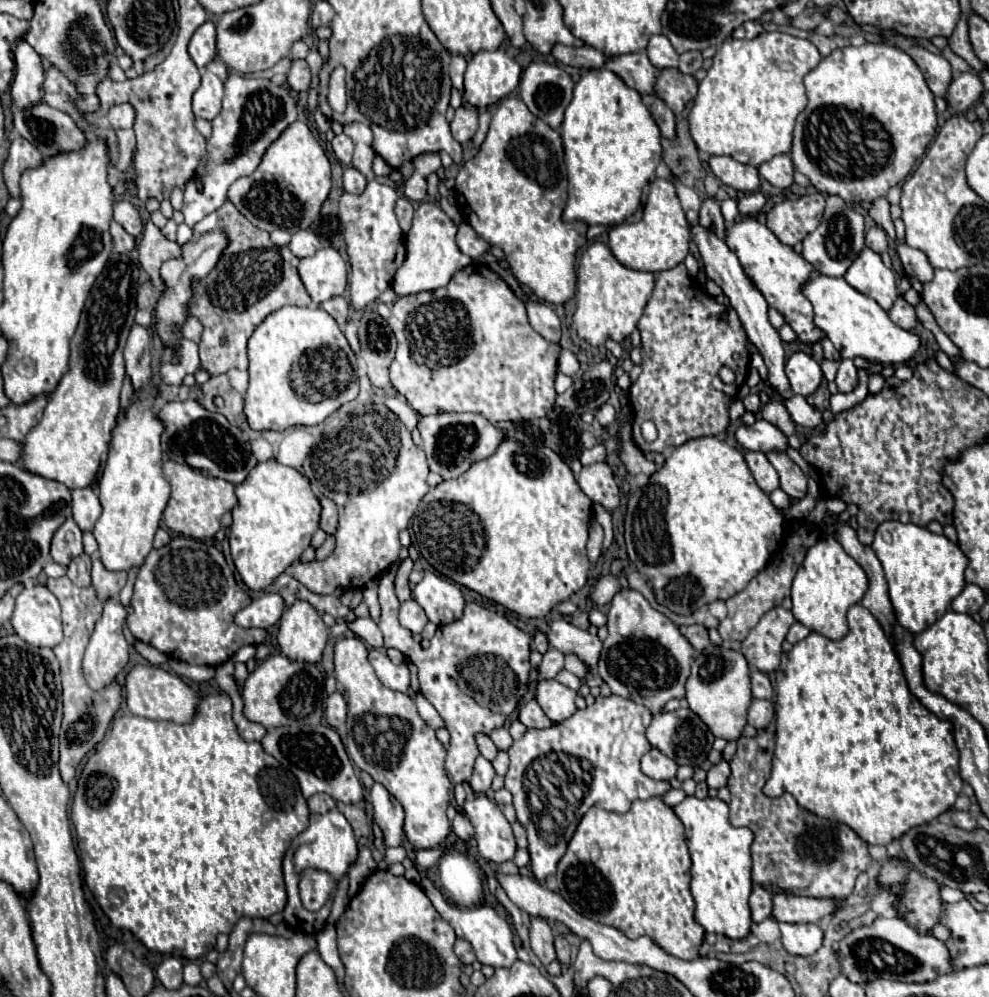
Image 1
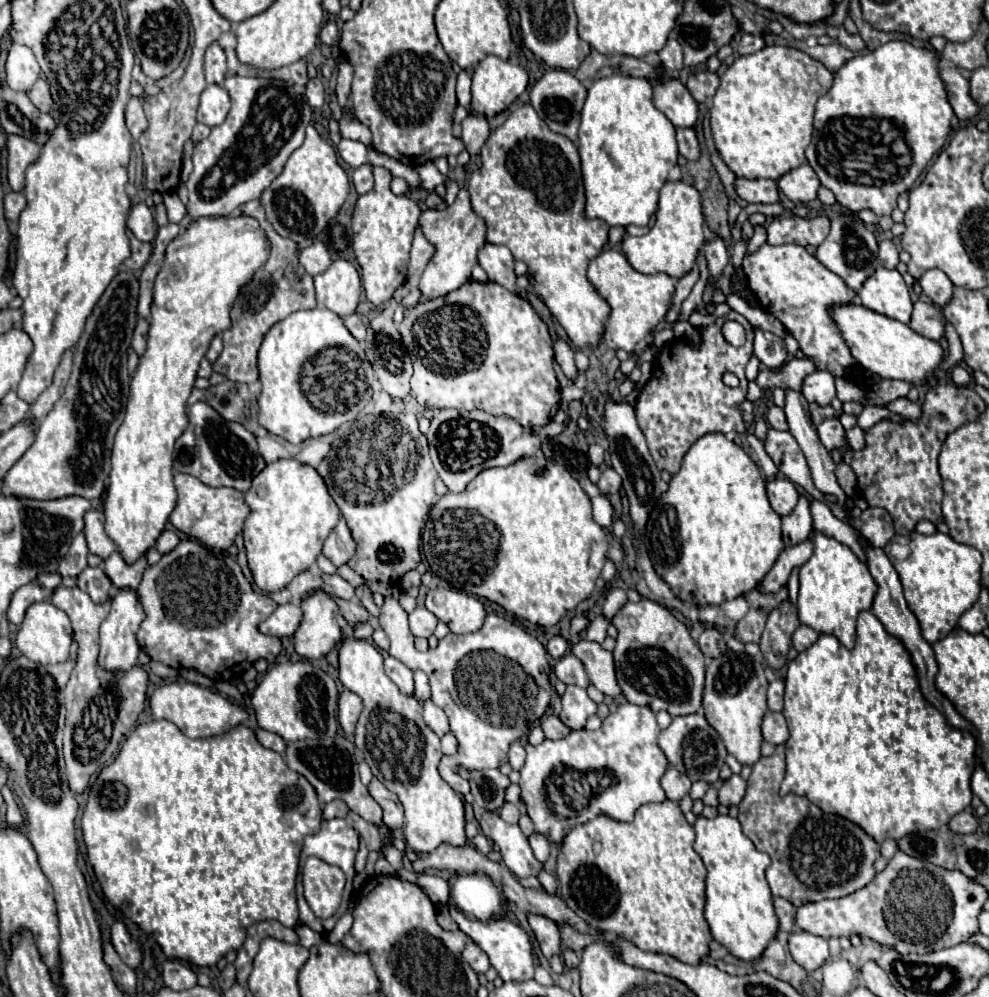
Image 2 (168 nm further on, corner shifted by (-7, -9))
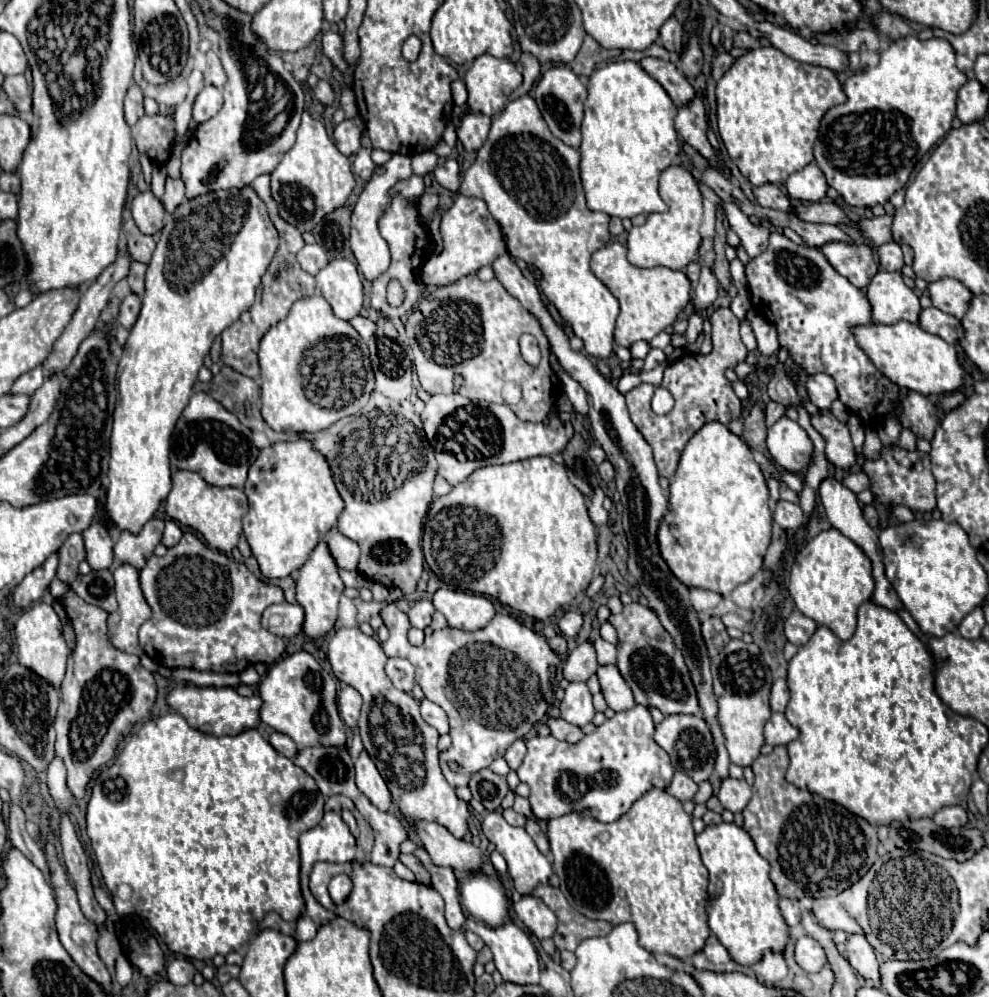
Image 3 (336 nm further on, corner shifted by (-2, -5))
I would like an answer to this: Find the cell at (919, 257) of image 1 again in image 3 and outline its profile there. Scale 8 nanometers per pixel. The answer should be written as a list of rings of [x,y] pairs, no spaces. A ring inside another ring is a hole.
[[[943,278],[939,282],[929,284],[929,294],[935,308],[959,320],[969,310],[969,302],[973,298],[973,294],[959,280],[953,280],[953,278]]]

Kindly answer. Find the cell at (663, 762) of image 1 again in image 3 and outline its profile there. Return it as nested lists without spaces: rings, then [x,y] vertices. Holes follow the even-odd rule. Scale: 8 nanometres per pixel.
[[[675,772],[671,784],[667,786],[667,792],[671,796],[675,796],[677,800],[681,800],[681,802],[691,800],[697,790],[699,790],[699,786],[687,774],[683,774],[683,772]]]

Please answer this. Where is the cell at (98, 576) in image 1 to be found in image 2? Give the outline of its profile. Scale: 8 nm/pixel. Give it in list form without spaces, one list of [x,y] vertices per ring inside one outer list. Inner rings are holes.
[[[112,552],[104,560],[104,574],[110,578],[110,582],[118,590],[126,590],[126,588],[136,590],[144,570],[146,570],[146,558],[138,560],[136,564],[124,564],[124,560],[120,560],[120,554]]]

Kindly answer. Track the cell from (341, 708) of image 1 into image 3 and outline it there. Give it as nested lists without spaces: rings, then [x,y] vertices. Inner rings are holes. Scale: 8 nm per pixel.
[[[341,684],[337,704],[339,704],[339,714],[341,714],[343,722],[345,722],[349,728],[355,728],[355,726],[357,726],[357,720],[359,720],[361,704],[363,704],[361,694],[359,694],[355,688],[351,688],[351,686],[347,686],[347,684]]]

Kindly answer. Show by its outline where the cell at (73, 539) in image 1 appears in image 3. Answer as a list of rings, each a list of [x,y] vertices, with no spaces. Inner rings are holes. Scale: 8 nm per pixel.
[[[71,534],[59,548],[59,568],[57,578],[63,584],[71,584],[77,578],[79,562],[85,558],[85,546],[81,534]]]

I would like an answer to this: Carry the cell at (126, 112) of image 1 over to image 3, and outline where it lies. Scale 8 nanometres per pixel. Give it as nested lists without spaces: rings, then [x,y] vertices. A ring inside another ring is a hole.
[[[133,84],[125,96],[125,120],[133,126],[143,116],[143,90],[141,86]]]

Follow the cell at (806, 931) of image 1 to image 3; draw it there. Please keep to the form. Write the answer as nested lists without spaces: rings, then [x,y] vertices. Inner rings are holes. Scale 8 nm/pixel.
[[[803,936],[795,944],[795,960],[805,972],[819,972],[825,966],[827,956],[823,948],[819,948],[817,940],[811,940],[811,936]]]

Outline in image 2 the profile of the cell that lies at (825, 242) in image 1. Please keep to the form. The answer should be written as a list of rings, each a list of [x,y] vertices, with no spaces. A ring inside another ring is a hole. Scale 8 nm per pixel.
[[[842,212],[840,216],[832,218],[830,234],[816,248],[816,258],[828,270],[838,274],[846,282],[848,288],[852,288],[856,292],[860,290],[860,284],[864,284],[864,280],[880,266],[880,262],[878,262],[878,242],[874,238],[874,234],[860,220],[856,220],[852,212]]]

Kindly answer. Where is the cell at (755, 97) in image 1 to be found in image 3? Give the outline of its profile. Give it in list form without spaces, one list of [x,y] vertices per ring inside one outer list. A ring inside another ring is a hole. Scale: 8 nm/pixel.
[[[761,46],[735,60],[735,64],[717,82],[717,122],[721,140],[741,174],[753,184],[783,184],[793,172],[811,164],[813,144],[817,140],[823,114],[847,100],[841,82],[829,68],[797,62],[773,46]]]

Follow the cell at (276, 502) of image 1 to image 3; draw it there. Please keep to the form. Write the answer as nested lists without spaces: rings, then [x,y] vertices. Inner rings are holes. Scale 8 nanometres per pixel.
[[[299,438],[295,442],[275,442],[269,448],[263,448],[249,468],[245,494],[249,498],[249,512],[243,516],[243,532],[253,550],[253,556],[259,562],[261,572],[267,578],[285,578],[299,570],[325,532],[337,524],[337,518],[345,506],[335,488],[327,458],[317,452],[313,442],[307,438]]]

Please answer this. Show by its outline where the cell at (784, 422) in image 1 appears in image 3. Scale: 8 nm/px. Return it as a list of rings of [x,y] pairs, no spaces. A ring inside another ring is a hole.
[[[767,402],[765,406],[765,416],[767,416],[767,426],[775,424],[781,416],[785,414],[785,406],[783,404],[777,404],[777,402]]]

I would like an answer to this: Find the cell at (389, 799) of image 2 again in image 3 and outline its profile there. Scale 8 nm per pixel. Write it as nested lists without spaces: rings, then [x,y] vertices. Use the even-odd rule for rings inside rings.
[[[363,750],[355,762],[355,772],[357,772],[357,788],[379,808],[387,810],[391,806],[391,794],[381,778],[375,762],[369,758],[369,754]]]

